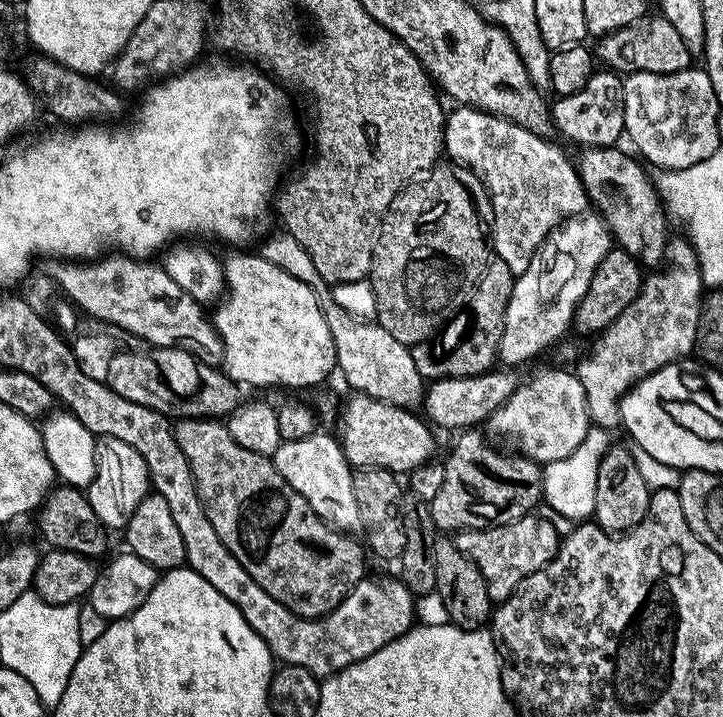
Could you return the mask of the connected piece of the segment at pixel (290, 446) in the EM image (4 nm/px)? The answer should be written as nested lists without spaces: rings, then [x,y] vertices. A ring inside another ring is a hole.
[[[317,434],[299,442],[281,443],[274,457],[276,469],[294,490],[298,490],[298,494],[302,494],[302,498],[306,498],[306,502],[310,502],[314,514],[326,521],[329,528],[356,534],[360,532],[360,519],[358,501],[354,498],[354,469],[344,457],[341,441],[333,436]]]

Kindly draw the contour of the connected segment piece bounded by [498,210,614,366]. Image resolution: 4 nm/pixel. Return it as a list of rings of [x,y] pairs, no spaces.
[[[592,210],[553,228],[530,258],[530,266],[516,277],[500,339],[498,360],[501,365],[517,366],[534,359],[548,347],[549,351],[567,333],[564,331],[572,328],[576,308],[594,278],[596,267],[613,247],[612,233],[603,216]]]

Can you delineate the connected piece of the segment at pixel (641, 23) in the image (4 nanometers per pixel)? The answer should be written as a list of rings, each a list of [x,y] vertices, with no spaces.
[[[645,14],[639,20],[630,22],[630,26],[622,26],[610,34],[599,37],[594,52],[605,69],[617,74],[629,74],[632,72],[648,71],[654,74],[674,74],[676,71],[684,71],[693,63],[693,56],[682,42],[678,30],[666,22],[666,18],[659,14]]]

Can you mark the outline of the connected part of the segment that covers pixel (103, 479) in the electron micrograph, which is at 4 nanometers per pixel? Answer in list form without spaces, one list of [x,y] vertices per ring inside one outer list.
[[[101,436],[96,441],[97,468],[96,476],[91,485],[86,489],[86,495],[90,506],[94,506],[94,514],[109,530],[123,529],[128,523],[130,514],[142,502],[144,496],[149,495],[150,481],[146,462],[142,462],[142,454],[134,450],[134,446],[122,442],[119,438]]]

